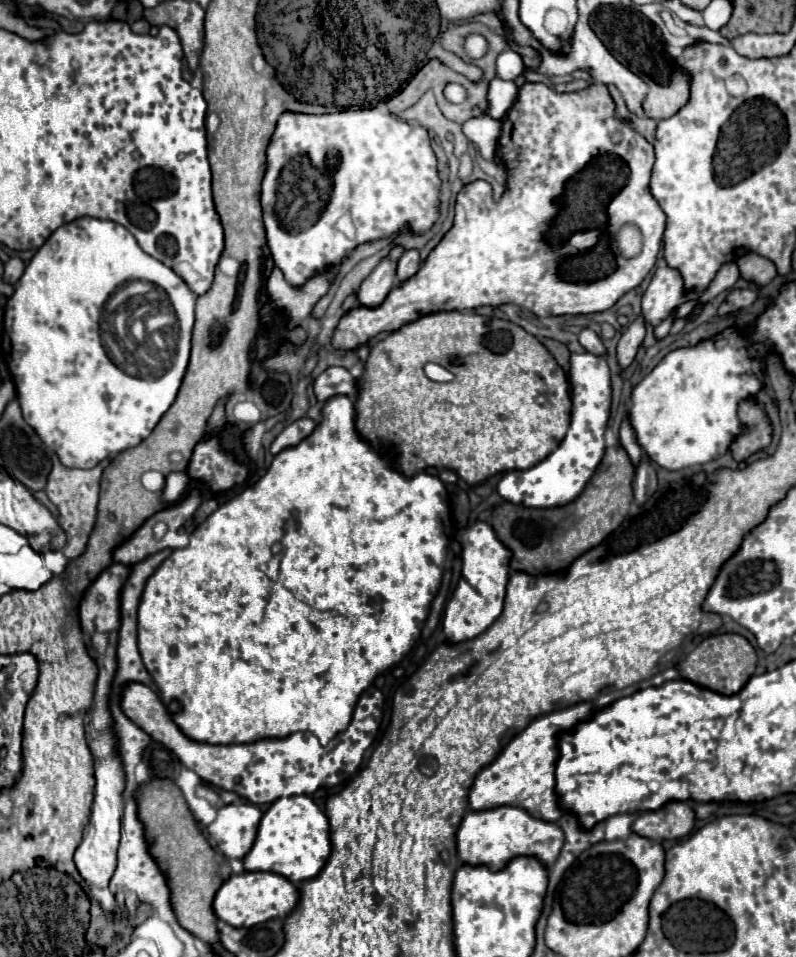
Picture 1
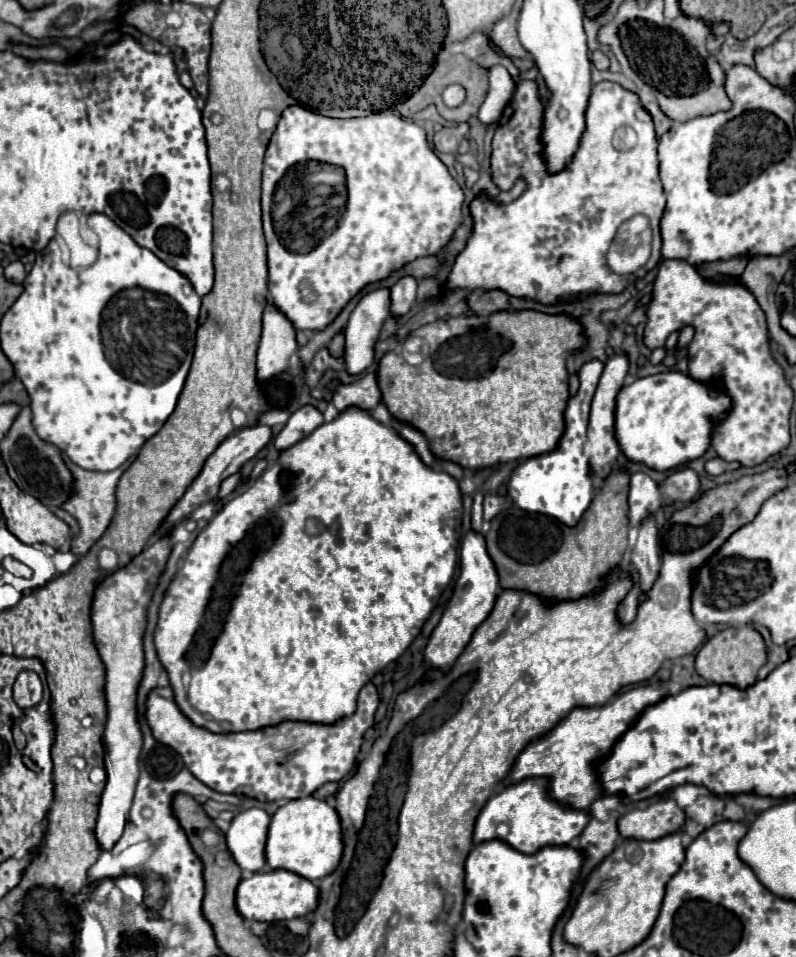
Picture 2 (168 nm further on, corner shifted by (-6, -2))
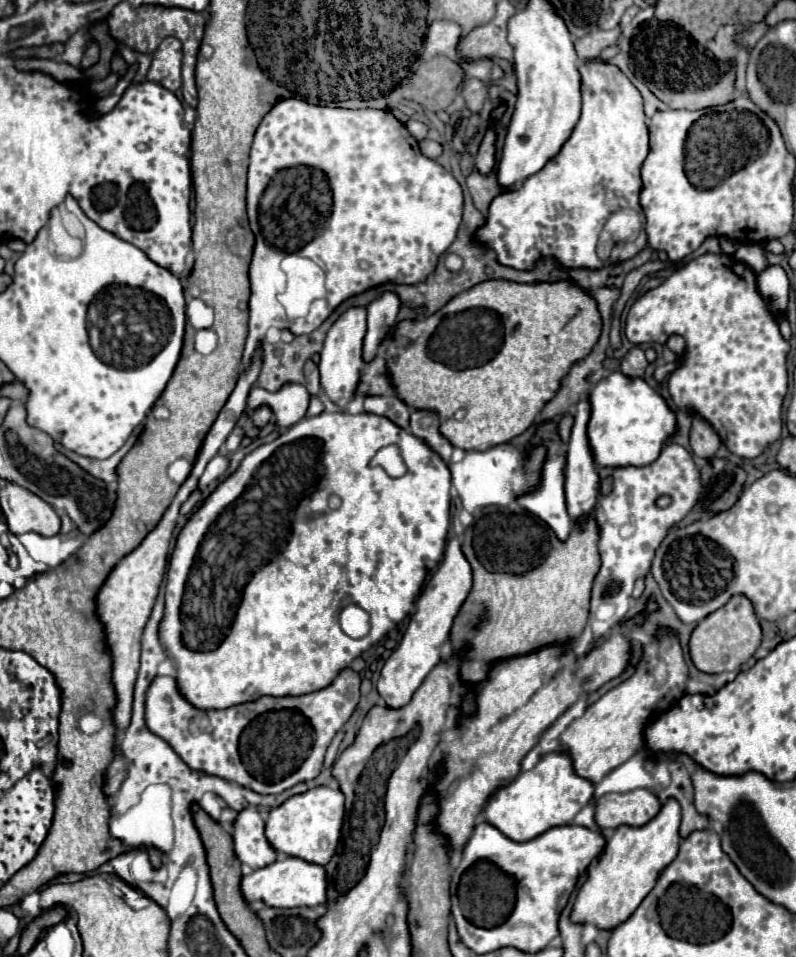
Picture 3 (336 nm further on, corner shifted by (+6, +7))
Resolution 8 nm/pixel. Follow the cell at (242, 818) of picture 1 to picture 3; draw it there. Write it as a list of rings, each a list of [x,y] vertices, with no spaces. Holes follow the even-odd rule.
[[[253,807],[239,813],[233,827],[233,839],[239,861],[253,869],[267,867],[277,859],[277,851],[265,837],[265,821]]]

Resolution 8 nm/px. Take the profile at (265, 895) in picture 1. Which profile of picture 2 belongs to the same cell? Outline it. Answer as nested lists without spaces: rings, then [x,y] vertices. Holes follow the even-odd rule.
[[[289,870],[255,872],[251,878],[241,880],[235,892],[237,912],[245,920],[259,920],[259,922],[277,922],[277,920],[307,916],[317,908],[317,900],[319,900],[319,888],[311,880],[297,876]]]

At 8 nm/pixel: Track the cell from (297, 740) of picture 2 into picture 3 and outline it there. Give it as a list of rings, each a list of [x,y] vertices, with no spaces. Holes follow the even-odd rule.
[[[345,667],[337,679],[313,693],[307,695],[297,695],[297,697],[259,697],[251,703],[243,703],[243,705],[233,705],[227,709],[197,709],[193,707],[179,691],[175,677],[155,677],[155,681],[151,683],[149,691],[147,691],[147,705],[145,705],[145,719],[147,719],[147,727],[159,735],[161,739],[165,739],[173,751],[193,769],[205,771],[209,775],[217,775],[223,777],[227,781],[235,781],[255,793],[261,795],[271,795],[271,793],[281,793],[301,781],[311,781],[315,779],[321,769],[323,769],[323,757],[325,751],[333,739],[333,735],[343,727],[343,723],[351,717],[357,701],[359,701],[359,675]],[[255,723],[255,747],[247,747],[247,745],[239,745],[237,749],[237,741],[241,741],[243,733],[247,733],[247,727]]]

